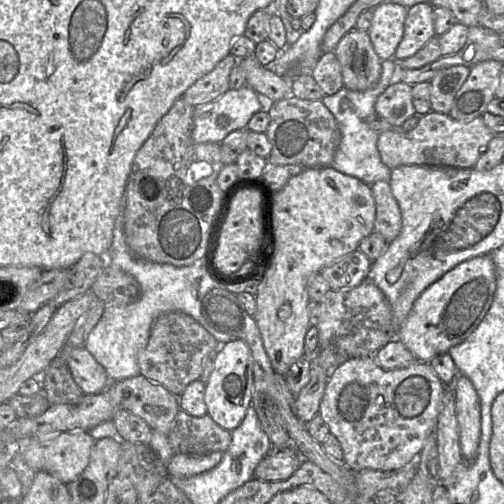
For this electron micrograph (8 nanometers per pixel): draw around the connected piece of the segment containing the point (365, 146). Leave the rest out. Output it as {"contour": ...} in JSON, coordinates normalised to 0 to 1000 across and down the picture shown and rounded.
{"contour":[[[780,115],[758,119],[754,157],[740,175],[700,181],[681,171],[665,187],[639,194],[639,204],[661,226],[677,260],[677,280],[655,329],[687,347],[706,351],[730,367],[748,359],[774,363],[776,335],[756,319],[748,298],[752,264],[730,250],[724,234],[746,226],[742,214],[746,196],[786,157],[788,143],[790,127]]]}

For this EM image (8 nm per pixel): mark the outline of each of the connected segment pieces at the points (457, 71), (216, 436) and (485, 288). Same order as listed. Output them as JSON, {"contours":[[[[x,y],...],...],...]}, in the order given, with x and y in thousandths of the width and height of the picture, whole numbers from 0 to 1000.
{"contours":[[[[905,129],[869,141],[853,163],[855,220],[889,226],[905,183],[927,157],[933,135]]],[[[361,813],[351,819],[331,867],[345,901],[379,905],[444,899],[458,879],[458,859],[431,843],[413,821],[385,827]]],[[[960,504],[952,508],[944,508],[938,512],[933,512],[929,516],[923,516],[909,526],[905,526],[901,532],[885,540],[877,550],[873,550],[869,556],[859,560],[853,567],[849,567],[823,595],[817,613],[798,645],[792,649],[792,655],[788,659],[788,673],[796,677],[804,688],[819,702],[819,706],[825,712],[825,718],[841,718],[851,720],[851,716],[861,710],[863,706],[879,700],[889,700],[891,692],[899,687],[905,687],[913,681],[917,681],[923,673],[927,673],[935,661],[946,651],[954,635],[964,625],[966,617],[972,611],[972,605],[978,597],[978,589],[984,577],[984,536],[980,522],[974,512],[972,504]]]]}

